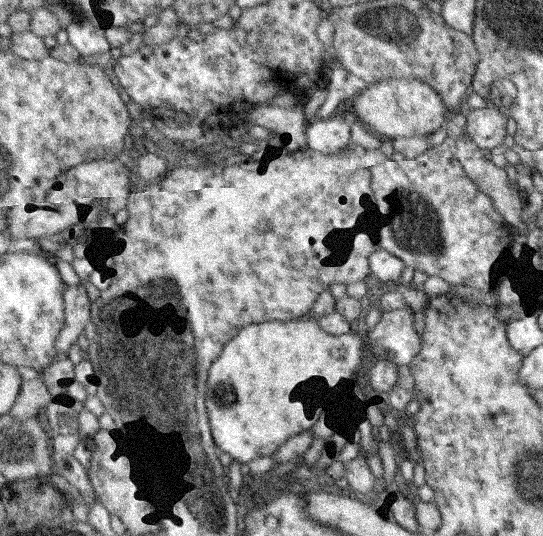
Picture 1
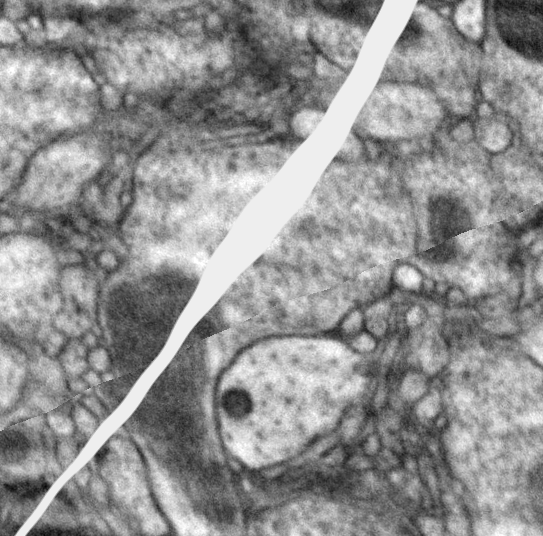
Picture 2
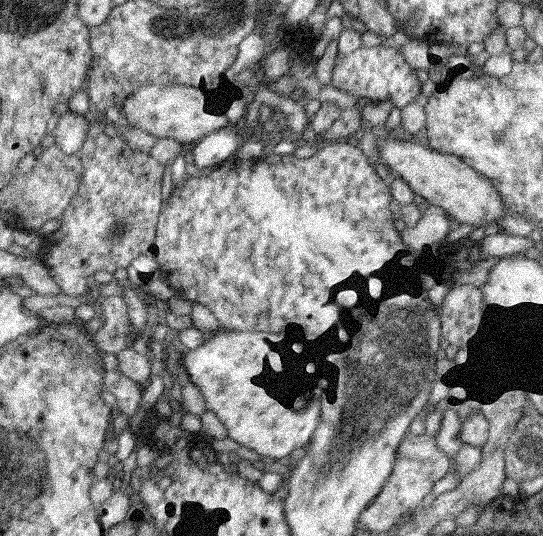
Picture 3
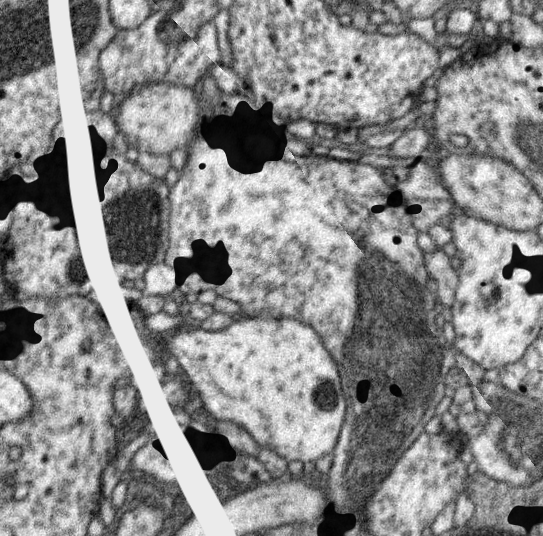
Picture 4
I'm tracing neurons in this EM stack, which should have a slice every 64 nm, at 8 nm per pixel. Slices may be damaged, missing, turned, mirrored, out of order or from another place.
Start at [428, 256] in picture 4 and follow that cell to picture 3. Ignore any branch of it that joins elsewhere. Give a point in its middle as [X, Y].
[462, 321]

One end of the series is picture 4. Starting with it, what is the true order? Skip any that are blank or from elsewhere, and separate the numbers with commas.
4, 1, 2, 3

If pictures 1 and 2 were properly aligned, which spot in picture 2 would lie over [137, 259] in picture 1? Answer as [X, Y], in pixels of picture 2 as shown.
[147, 242]

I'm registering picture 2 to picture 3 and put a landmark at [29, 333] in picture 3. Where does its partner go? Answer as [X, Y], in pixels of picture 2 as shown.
[515, 354]

